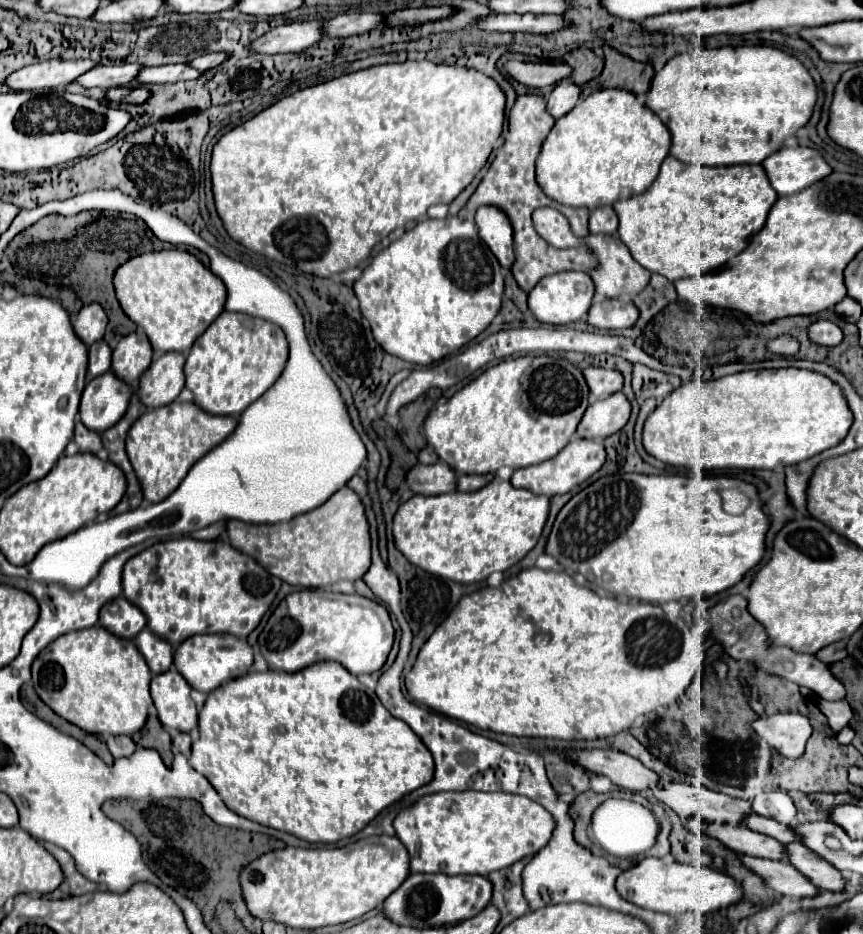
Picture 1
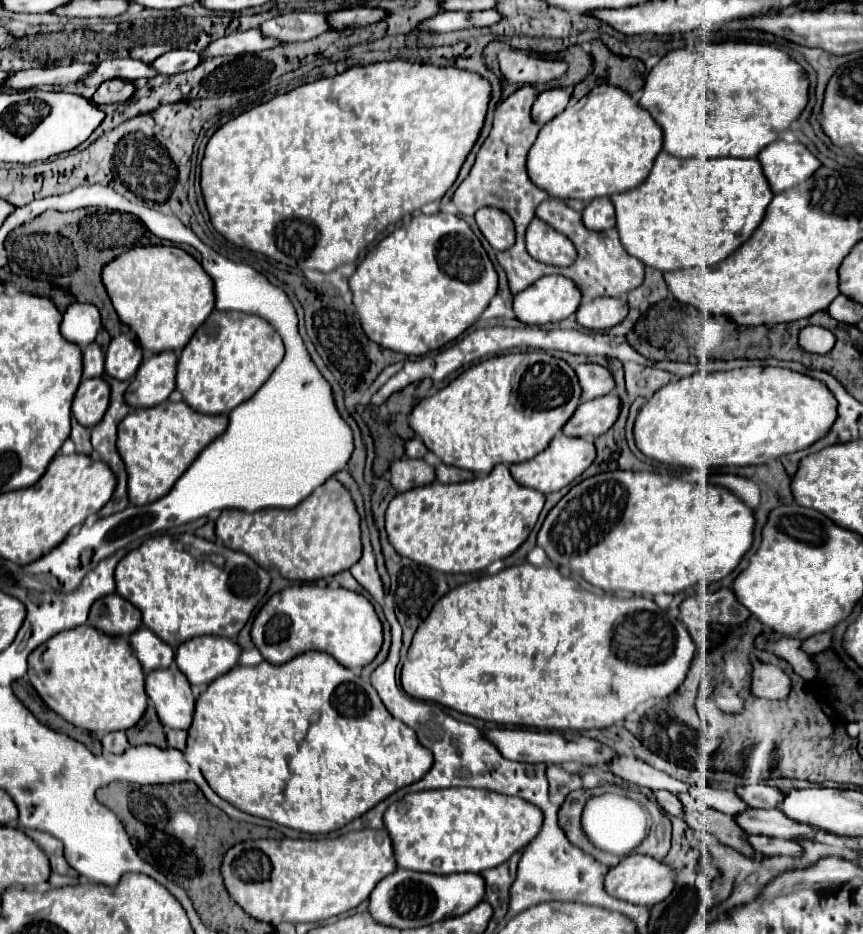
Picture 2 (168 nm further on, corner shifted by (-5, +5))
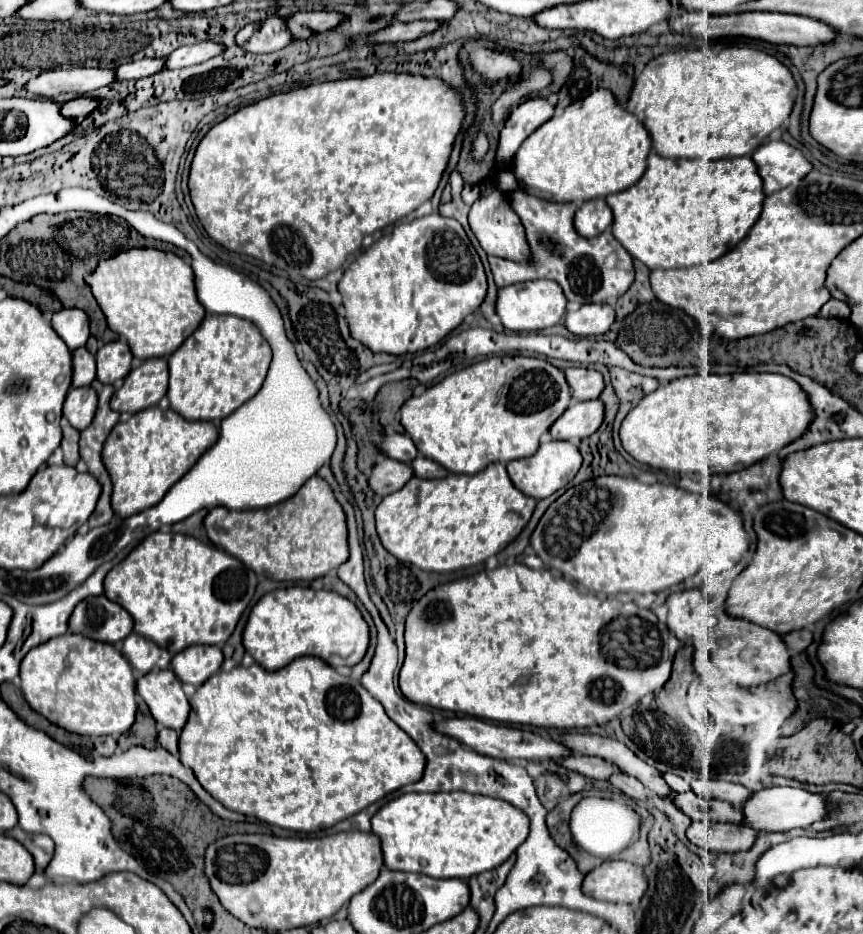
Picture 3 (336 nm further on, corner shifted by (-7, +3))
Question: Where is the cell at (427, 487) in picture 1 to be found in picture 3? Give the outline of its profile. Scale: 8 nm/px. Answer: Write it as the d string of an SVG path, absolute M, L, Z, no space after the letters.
M385 457L385 459L379 459L377 465L373 467L369 485L377 495L387 497L389 493L395 493L401 487L405 487L407 479L411 479L411 477L415 477L411 465L391 459L391 457Z

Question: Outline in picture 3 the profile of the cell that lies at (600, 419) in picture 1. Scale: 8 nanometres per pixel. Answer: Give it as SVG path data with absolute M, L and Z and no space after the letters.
M601 399L575 403L553 423L549 433L553 439L581 441L601 427L603 417L605 417L605 405Z

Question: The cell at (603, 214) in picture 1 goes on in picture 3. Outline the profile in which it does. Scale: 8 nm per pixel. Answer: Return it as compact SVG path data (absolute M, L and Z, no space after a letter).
M605 199L585 201L575 215L575 227L583 237L597 237L613 223L613 211L605 203Z

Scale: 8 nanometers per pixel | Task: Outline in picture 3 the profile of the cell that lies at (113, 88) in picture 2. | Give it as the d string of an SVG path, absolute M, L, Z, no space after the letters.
M77 97L77 99L65 103L63 113L65 113L65 115L73 115L75 119L77 119L77 117L85 119L85 117L97 107L97 103L99 103L99 99L95 99L95 97Z

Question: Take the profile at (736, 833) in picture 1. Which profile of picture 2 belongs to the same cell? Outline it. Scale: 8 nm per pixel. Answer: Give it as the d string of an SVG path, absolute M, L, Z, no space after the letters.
M653 791L653 797L655 801L659 803L659 807L669 813L669 815L677 815L677 817L683 817L683 807L681 807L681 801L669 793L669 791Z

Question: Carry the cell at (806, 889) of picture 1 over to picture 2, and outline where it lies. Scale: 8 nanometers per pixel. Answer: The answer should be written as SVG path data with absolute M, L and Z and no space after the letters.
M677 793L677 797L683 803L683 811L685 811L685 821L689 827L693 827L695 831L707 831L713 837L717 837L721 843L741 851L747 857L761 857L759 853L755 853L749 843L743 839L745 831L735 823L733 817L725 817L725 813L719 813L711 807L705 807L703 803L695 801L689 793Z

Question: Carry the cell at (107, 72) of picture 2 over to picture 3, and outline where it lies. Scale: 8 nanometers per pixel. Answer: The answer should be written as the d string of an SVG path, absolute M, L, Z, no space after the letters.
M99 67L53 69L53 71L45 71L39 77L31 79L27 83L27 91L31 91L33 95L45 97L45 99L55 99L61 93L87 95L115 81L117 81L115 69L99 69Z

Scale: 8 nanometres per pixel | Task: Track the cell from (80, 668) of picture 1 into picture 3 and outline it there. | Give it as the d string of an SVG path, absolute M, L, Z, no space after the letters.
M65 633L55 639L49 639L47 643L31 649L25 655L21 663L21 687L27 703L37 713L47 717L51 723L61 725L63 729L77 735L89 735L89 737L113 735L113 733L121 735L135 721L137 691L135 691L133 669L123 657L123 653L111 643L101 643L77 633Z

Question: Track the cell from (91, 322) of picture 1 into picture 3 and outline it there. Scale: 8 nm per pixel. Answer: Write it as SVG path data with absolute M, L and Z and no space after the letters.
M61 309L51 319L53 329L65 341L65 345L73 351L83 347L89 339L89 317L81 309Z

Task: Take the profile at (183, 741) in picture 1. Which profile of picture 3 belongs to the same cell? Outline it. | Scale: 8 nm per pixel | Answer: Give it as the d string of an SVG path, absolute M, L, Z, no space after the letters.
M159 729L159 745L165 747L167 751L171 751L171 755L179 757L179 733L173 729Z

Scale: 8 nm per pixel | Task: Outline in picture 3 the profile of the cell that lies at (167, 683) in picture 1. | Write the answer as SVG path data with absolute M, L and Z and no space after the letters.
M155 669L137 681L137 693L149 705L151 715L163 727L181 731L189 717L189 699L181 689L181 681L171 669Z

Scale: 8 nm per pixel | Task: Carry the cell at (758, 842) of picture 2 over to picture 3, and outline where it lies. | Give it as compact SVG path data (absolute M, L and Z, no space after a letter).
M693 821L691 827L687 829L689 841L707 851L717 853L749 851L757 835L759 831L753 827L733 823L713 823L713 821Z

